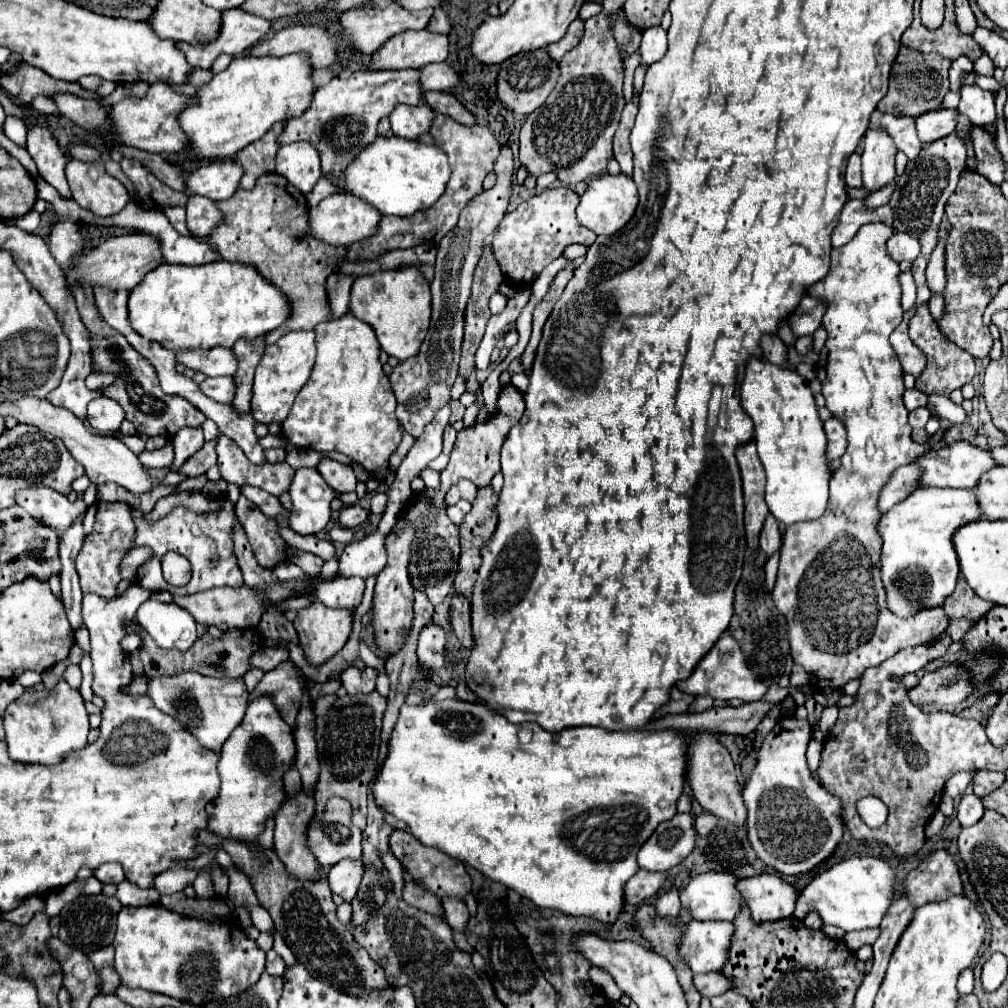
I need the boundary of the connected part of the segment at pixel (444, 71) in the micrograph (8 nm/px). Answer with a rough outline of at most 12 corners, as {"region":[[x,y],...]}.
{"region":[[445,62],[421,68],[423,90],[449,92],[459,72]]}

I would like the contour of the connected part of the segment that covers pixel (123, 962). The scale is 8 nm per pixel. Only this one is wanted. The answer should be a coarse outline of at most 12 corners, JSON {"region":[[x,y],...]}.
{"region":[[121,908],[123,986],[195,1006],[253,986],[265,952],[233,922]]}

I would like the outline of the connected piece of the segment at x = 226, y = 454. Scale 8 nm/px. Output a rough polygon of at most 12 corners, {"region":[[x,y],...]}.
{"region":[[223,434],[217,440],[221,478],[281,496],[293,468],[253,464]]}

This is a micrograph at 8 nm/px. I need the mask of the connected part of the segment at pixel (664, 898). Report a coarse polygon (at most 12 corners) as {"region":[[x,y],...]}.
{"region":[[669,888],[655,900],[661,916],[677,922],[681,902],[677,888]]}

